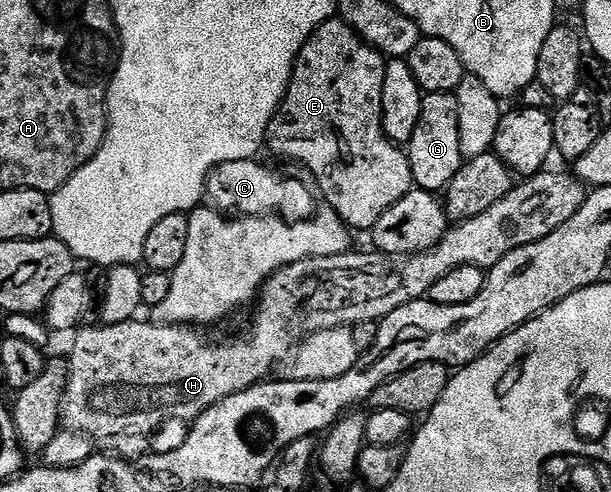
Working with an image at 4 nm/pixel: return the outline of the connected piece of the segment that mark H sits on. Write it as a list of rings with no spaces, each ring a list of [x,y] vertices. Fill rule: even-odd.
[[[541,172],[523,179],[521,184],[513,185],[512,191],[506,196],[502,196],[502,200],[498,200],[498,204],[494,204],[486,212],[482,212],[482,216],[474,216],[474,220],[466,220],[465,222],[457,222],[444,234],[442,241],[434,248],[430,248],[421,254],[382,254],[379,252],[371,252],[372,254],[356,254],[357,252],[349,252],[347,254],[339,254],[338,256],[322,256],[321,258],[307,258],[306,260],[298,260],[294,264],[290,264],[286,268],[282,268],[276,274],[272,274],[264,283],[258,297],[255,299],[254,307],[256,306],[256,315],[252,318],[252,330],[248,330],[245,334],[240,334],[237,338],[228,338],[223,342],[220,338],[211,338],[208,332],[203,329],[177,324],[174,326],[166,326],[155,320],[147,320],[148,322],[140,322],[141,320],[133,320],[130,322],[123,322],[122,324],[110,324],[105,326],[103,324],[95,324],[89,330],[81,329],[75,335],[76,339],[72,342],[72,355],[67,355],[66,361],[68,363],[68,387],[64,393],[64,404],[62,407],[62,422],[67,429],[79,430],[80,433],[88,435],[93,443],[101,451],[107,452],[113,456],[119,456],[125,460],[135,460],[144,457],[149,453],[150,446],[148,441],[156,434],[156,429],[159,426],[164,426],[167,422],[185,422],[191,423],[198,416],[202,416],[202,412],[206,412],[214,404],[218,404],[222,400],[226,400],[230,396],[234,396],[238,392],[248,390],[252,386],[258,386],[261,382],[269,377],[268,374],[276,365],[287,363],[289,359],[295,355],[299,345],[304,339],[310,337],[311,334],[317,334],[323,330],[333,330],[339,326],[351,328],[362,324],[363,322],[379,322],[381,318],[390,316],[390,312],[394,312],[394,308],[402,308],[411,302],[421,301],[429,292],[430,288],[434,288],[434,284],[438,284],[438,280],[442,280],[442,276],[446,276],[446,272],[450,272],[454,268],[462,268],[463,266],[482,266],[490,268],[494,264],[498,264],[498,260],[502,260],[502,256],[506,256],[510,252],[514,252],[518,248],[522,248],[526,244],[534,244],[538,240],[542,240],[546,236],[550,236],[550,232],[554,232],[558,228],[562,228],[562,224],[566,224],[566,220],[570,220],[570,216],[574,216],[574,212],[578,212],[578,208],[582,208],[586,197],[586,187],[579,178],[568,174],[548,174],[549,172]]]

